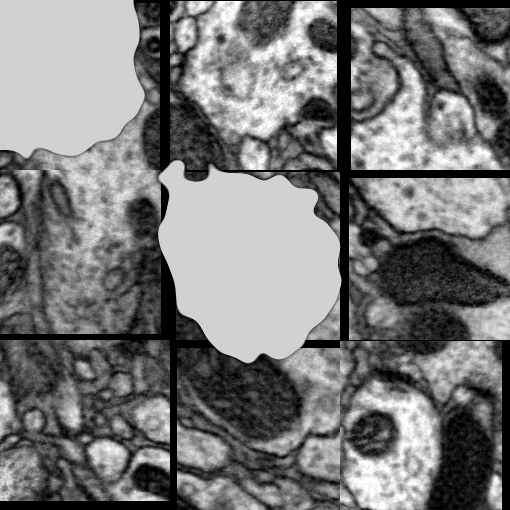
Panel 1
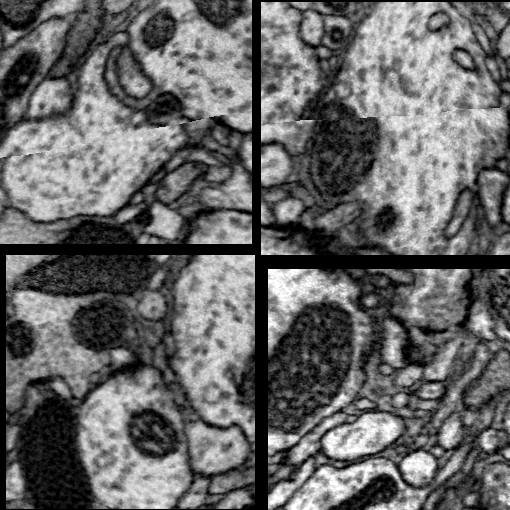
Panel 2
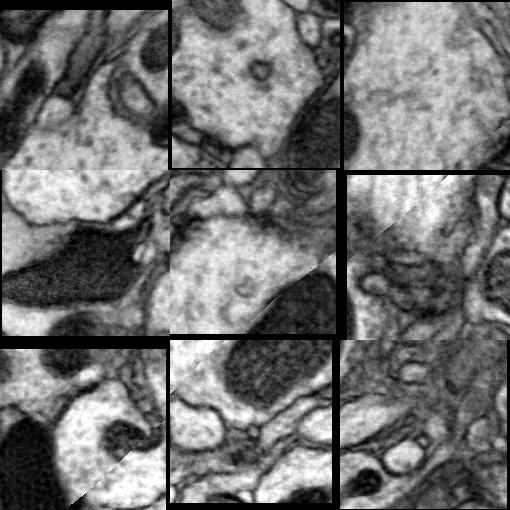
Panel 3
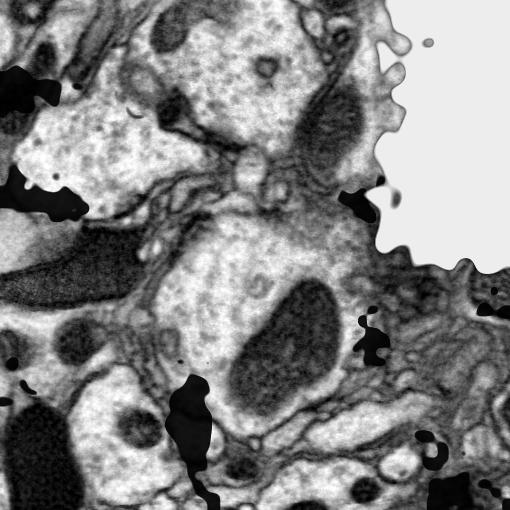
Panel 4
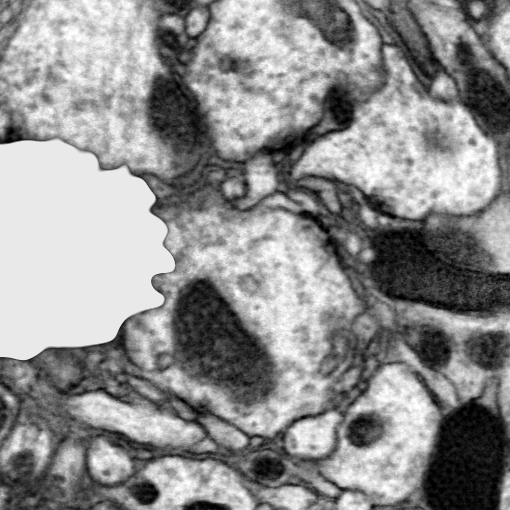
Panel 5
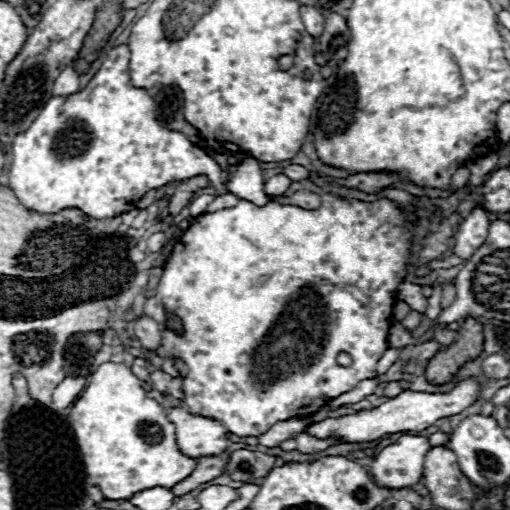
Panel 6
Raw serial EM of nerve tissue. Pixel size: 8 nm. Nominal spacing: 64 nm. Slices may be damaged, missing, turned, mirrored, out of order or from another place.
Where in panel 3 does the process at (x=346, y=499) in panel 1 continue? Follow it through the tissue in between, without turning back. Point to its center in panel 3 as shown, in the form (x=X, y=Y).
(x=182, y=467)

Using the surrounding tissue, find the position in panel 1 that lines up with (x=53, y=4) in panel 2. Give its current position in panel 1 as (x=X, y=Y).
(x=455, y=17)

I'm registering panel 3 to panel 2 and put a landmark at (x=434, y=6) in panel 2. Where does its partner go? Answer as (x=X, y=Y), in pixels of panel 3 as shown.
(x=452, y=24)

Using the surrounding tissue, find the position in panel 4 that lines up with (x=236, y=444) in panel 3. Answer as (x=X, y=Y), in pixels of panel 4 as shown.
(x=237, y=457)

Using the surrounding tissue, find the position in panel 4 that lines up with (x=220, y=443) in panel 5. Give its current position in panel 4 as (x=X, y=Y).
(x=289, y=443)

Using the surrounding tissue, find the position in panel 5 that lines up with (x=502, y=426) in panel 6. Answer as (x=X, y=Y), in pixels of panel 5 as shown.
(x=7, y=426)

